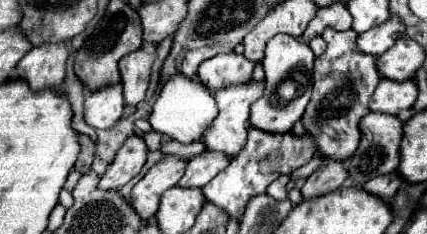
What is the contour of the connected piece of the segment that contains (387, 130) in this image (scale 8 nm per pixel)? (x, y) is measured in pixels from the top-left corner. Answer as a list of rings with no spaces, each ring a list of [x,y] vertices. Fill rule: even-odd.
[[[368,113],[362,121],[360,121],[360,131],[362,131],[362,141],[360,147],[356,149],[356,153],[352,157],[348,157],[344,161],[348,173],[350,173],[350,181],[358,187],[362,187],[366,181],[378,177],[378,175],[386,175],[386,173],[394,173],[400,165],[400,141],[404,137],[404,123],[396,117],[396,115],[386,115],[386,113]]]

